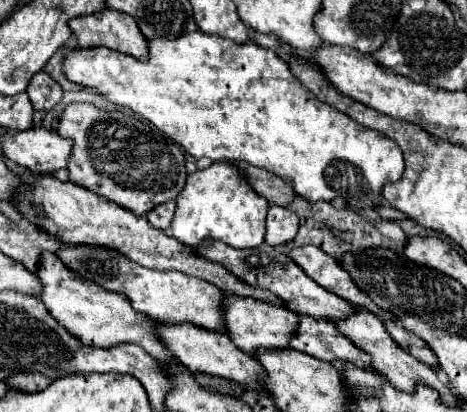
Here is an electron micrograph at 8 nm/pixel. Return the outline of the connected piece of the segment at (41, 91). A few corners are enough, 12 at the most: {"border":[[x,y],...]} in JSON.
{"border":[[41,70],[29,82],[35,110],[53,110],[63,90]]}

